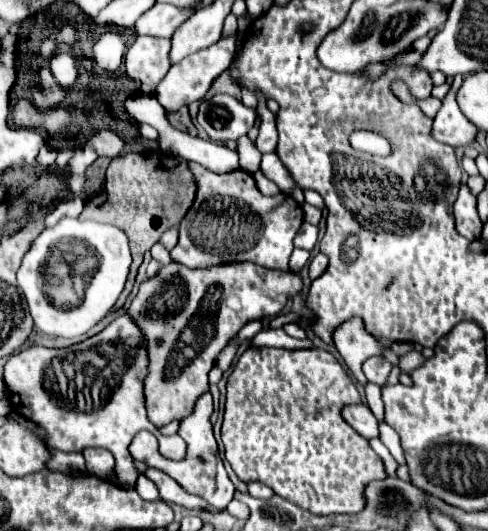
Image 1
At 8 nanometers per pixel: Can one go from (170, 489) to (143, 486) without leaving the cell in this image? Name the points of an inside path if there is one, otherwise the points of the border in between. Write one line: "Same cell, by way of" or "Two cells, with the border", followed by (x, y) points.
Two cells, with the border (145, 474), (158, 487), (160, 500)

